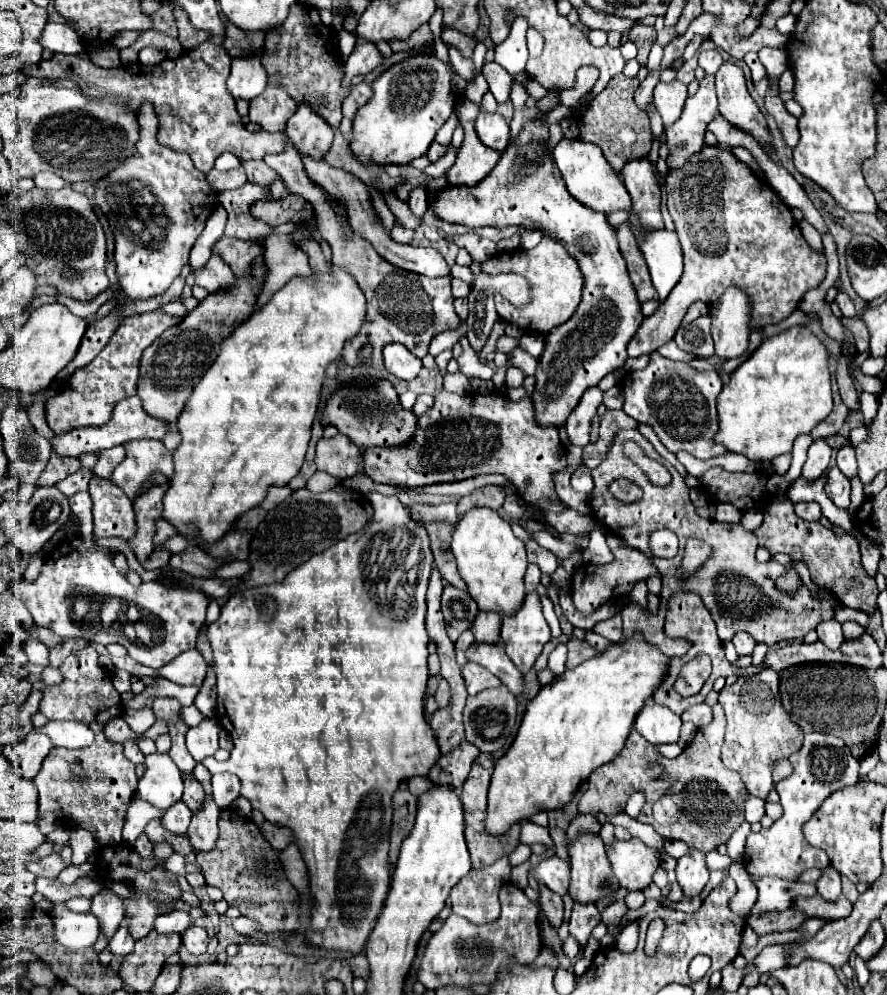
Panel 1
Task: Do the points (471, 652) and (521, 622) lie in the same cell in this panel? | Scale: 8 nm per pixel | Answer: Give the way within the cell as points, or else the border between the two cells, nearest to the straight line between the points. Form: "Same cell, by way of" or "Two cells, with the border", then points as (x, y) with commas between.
Two cells, with the border (500, 641), (505, 645), (507, 656), (513, 661), (513, 664), (516, 664), (517, 668), (520, 669), (522, 673), (525, 674)

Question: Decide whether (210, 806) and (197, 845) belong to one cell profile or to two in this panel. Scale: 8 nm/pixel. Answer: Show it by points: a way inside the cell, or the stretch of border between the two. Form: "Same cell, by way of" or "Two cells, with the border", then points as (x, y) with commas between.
Same cell, by way of (210, 835), (202, 845)

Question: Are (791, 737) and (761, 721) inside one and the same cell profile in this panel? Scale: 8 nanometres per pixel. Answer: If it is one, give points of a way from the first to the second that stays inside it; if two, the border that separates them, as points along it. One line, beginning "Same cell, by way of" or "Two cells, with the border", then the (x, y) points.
Same cell, by way of (775, 732)

